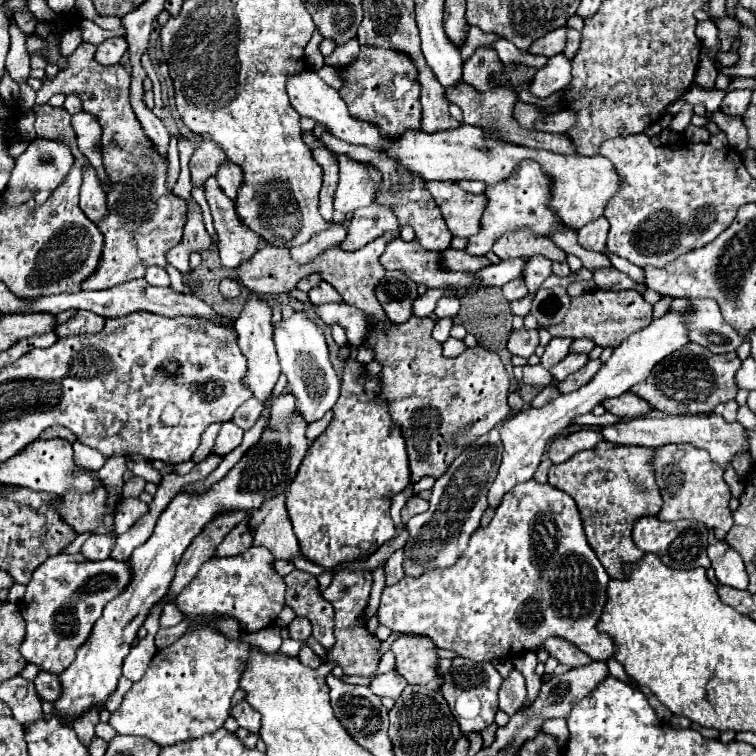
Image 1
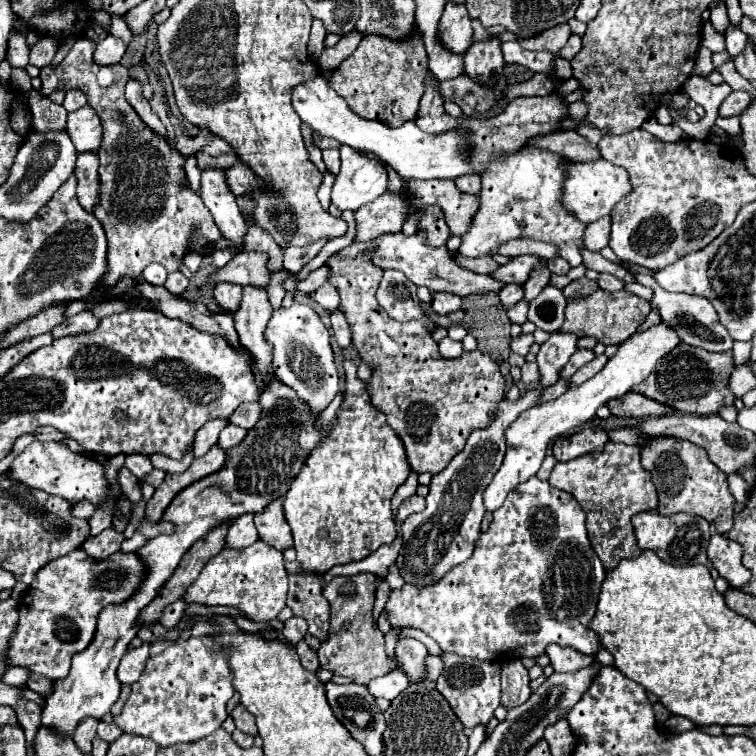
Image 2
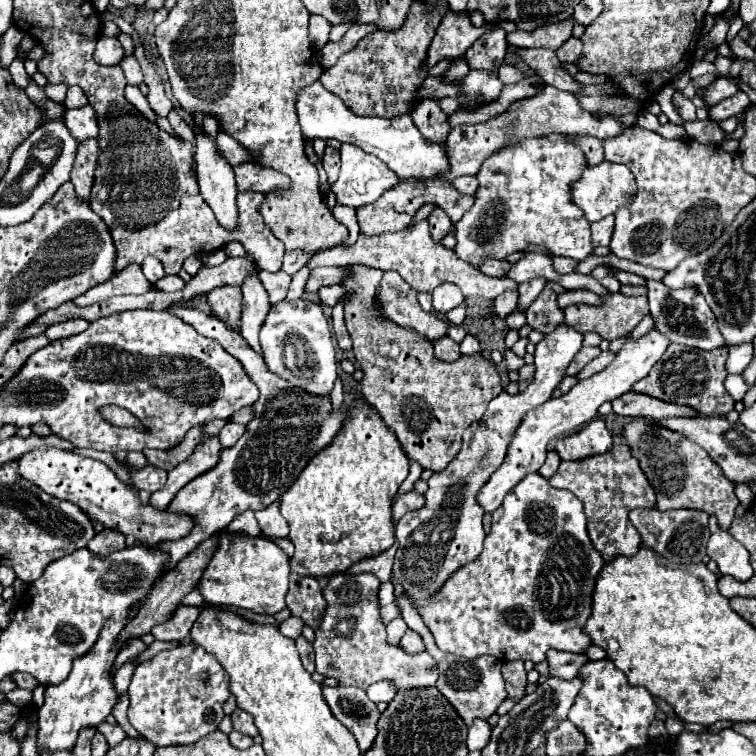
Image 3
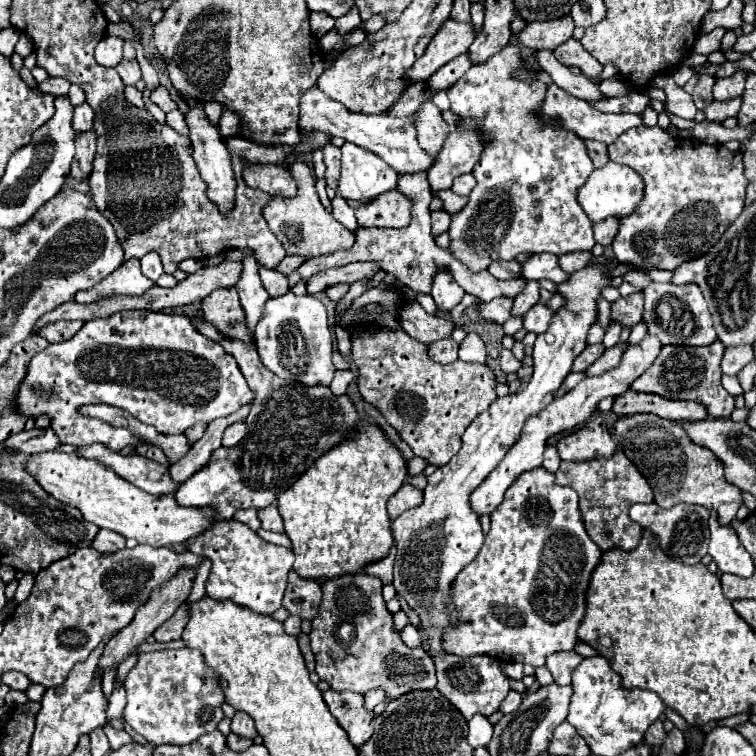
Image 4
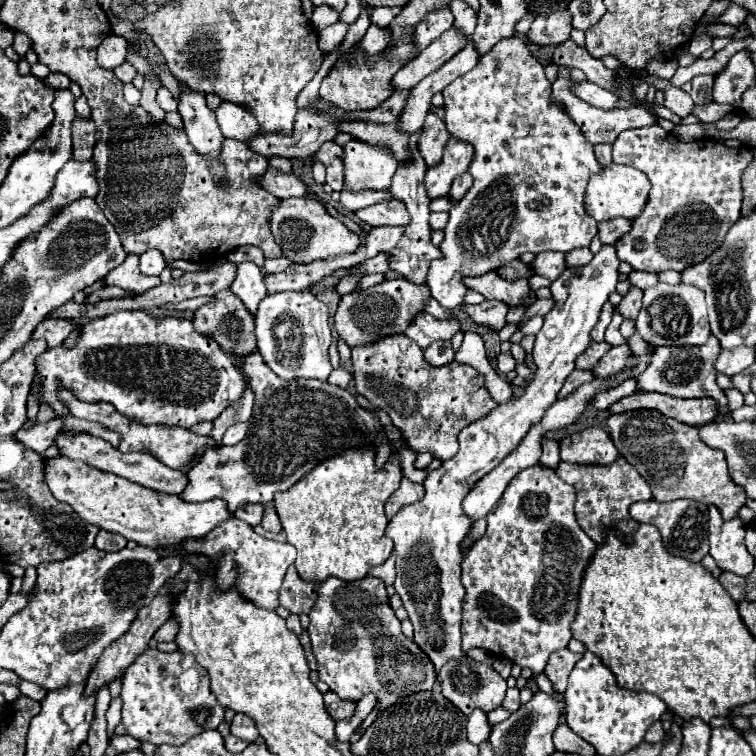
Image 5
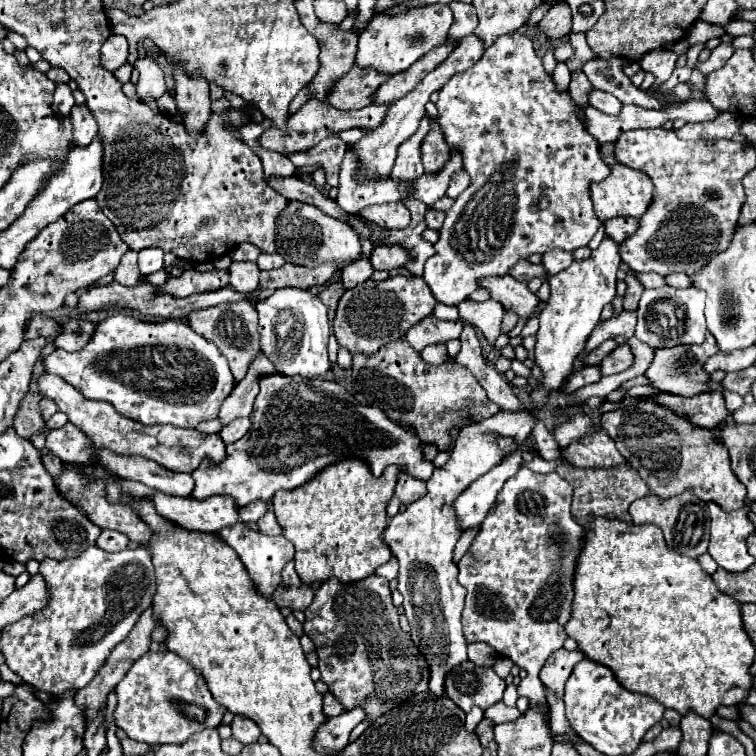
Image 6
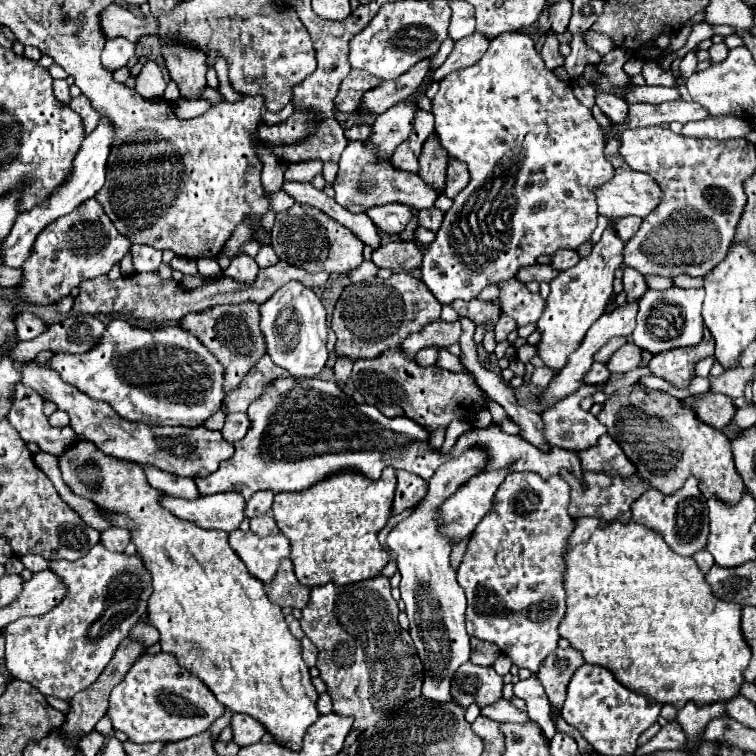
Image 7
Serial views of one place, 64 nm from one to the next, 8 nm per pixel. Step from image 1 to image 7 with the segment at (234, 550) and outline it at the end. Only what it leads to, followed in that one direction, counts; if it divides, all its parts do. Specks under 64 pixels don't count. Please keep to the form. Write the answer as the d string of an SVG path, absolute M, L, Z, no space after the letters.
M256 492L252 496L252 500L246 502L246 508L244 508L246 518L256 518L256 516L270 514L272 498L274 498L274 492Z

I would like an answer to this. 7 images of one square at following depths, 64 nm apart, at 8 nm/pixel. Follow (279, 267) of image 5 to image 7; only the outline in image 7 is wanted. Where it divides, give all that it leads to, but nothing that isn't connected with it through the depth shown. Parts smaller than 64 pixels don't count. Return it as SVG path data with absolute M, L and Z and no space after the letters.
M260 248L260 252L258 252L258 256L256 256L256 264L260 266L260 268L264 268L264 266L272 266L272 264L276 264L278 262L278 256L274 254L274 250L272 248Z

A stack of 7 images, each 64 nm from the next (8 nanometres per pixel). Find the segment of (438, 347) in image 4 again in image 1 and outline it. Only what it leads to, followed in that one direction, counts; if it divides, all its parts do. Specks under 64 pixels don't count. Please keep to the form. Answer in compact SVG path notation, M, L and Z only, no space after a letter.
M448 338L444 344L442 344L442 353L448 358L454 358L454 356L460 356L462 352L466 350L466 344L464 340L456 340L456 338Z

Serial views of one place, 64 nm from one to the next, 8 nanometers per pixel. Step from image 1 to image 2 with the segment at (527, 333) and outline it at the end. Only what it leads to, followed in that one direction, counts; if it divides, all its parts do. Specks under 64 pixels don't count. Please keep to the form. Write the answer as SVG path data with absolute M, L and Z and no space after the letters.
M520 334L518 338L514 338L510 342L510 348L512 348L512 352L516 352L520 356L526 356L530 352L532 344L534 344L534 336L532 334Z

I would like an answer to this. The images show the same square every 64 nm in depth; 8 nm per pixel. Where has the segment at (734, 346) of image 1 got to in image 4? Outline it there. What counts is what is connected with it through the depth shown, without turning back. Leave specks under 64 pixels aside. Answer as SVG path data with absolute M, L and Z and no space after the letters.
M650 282L644 290L646 304L644 304L644 322L648 324L648 334L654 334L660 338L662 344L674 344L674 346L708 346L718 340L712 314L708 310L708 304L696 288L696 284L686 286L674 286L674 284L656 284Z

